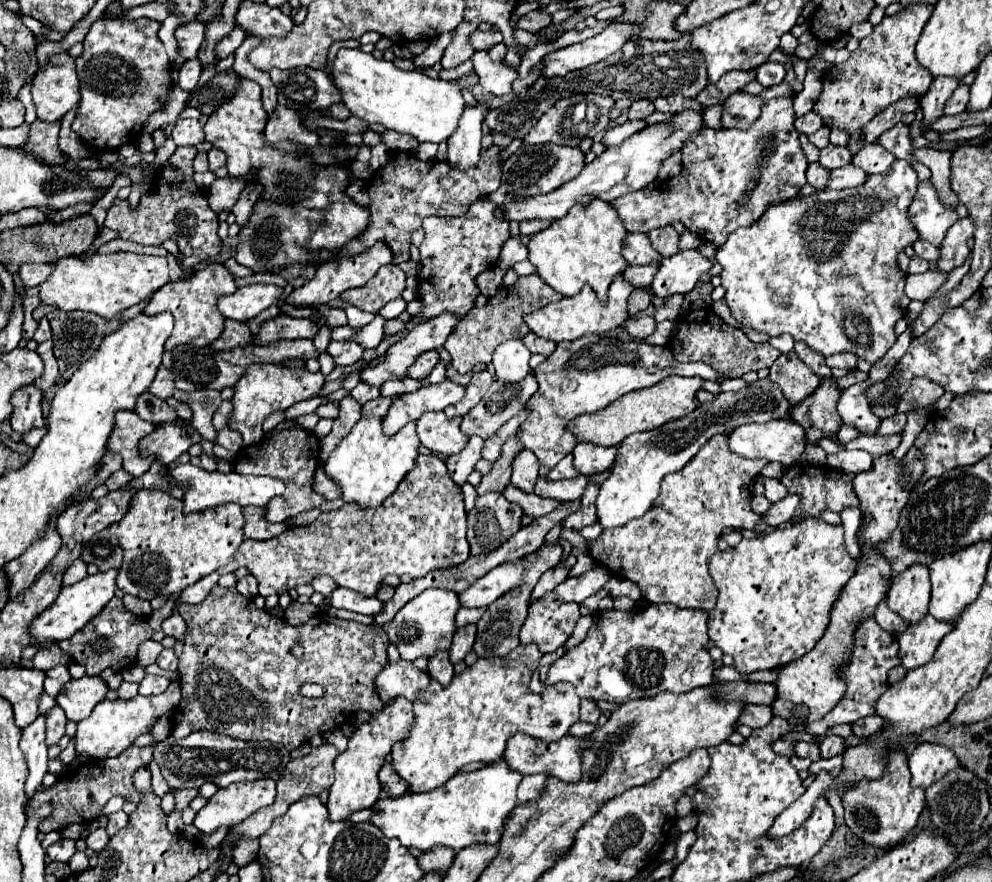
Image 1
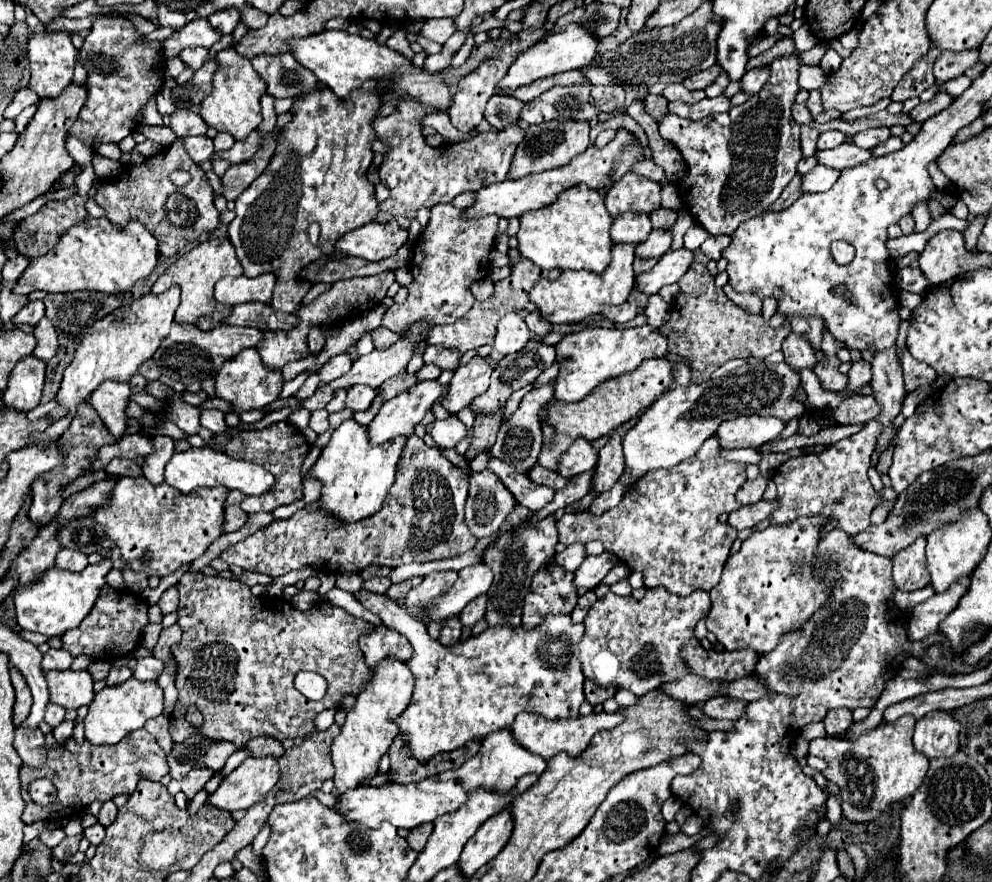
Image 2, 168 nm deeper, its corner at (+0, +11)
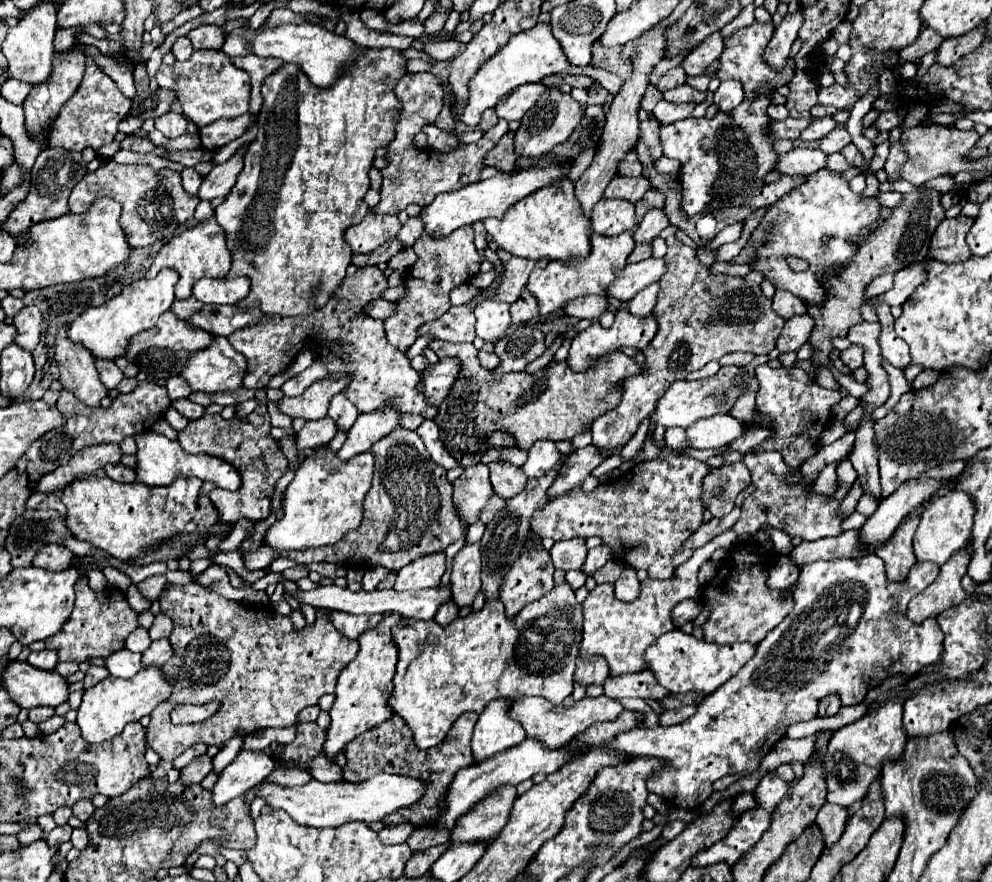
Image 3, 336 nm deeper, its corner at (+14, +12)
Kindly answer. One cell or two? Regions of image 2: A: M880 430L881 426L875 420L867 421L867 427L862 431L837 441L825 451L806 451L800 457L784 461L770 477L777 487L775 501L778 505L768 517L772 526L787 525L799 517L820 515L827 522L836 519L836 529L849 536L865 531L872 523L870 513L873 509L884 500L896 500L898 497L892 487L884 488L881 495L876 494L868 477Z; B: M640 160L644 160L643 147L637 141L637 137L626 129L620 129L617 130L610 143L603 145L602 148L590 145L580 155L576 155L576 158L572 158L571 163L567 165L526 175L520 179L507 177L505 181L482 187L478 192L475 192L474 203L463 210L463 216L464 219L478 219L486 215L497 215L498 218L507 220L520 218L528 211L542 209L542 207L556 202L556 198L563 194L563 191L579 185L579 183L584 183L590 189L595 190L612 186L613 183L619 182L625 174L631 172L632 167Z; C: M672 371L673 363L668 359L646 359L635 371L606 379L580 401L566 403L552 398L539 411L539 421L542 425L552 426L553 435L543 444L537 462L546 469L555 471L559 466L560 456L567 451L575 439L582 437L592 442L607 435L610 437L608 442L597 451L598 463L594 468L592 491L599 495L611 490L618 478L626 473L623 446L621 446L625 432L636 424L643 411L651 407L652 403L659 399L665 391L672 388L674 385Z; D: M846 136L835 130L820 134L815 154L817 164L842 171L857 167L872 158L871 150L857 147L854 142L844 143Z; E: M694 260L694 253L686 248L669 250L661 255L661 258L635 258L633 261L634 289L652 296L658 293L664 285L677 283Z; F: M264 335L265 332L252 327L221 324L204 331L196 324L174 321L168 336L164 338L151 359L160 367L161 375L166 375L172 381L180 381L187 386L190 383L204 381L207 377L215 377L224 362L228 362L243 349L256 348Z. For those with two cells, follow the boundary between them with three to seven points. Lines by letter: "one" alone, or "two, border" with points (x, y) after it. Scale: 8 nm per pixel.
A: one
B: one
C: two, border (640, 414), (636, 414), (619, 425), (609, 436)
D: two, border (844, 143), (831, 148), (817, 150)
E: two, border (659, 258), (649, 269), (635, 276)
F: one

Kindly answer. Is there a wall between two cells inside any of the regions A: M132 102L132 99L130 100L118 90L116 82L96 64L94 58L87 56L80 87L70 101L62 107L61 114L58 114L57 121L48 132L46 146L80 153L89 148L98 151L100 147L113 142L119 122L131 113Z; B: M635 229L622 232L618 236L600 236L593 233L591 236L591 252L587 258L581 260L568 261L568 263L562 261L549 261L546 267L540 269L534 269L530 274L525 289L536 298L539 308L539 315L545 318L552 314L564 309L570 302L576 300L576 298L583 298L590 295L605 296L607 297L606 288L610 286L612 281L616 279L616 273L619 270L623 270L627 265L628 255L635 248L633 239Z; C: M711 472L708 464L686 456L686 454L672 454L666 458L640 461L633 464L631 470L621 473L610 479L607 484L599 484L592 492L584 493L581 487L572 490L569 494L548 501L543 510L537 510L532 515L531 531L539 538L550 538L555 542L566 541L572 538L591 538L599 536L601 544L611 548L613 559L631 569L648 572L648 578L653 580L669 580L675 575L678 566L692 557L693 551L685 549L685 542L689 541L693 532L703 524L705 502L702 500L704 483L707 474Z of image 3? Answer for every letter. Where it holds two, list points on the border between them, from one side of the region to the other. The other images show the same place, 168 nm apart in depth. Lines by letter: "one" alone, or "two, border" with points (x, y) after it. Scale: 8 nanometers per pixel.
A: one
B: one
C: one

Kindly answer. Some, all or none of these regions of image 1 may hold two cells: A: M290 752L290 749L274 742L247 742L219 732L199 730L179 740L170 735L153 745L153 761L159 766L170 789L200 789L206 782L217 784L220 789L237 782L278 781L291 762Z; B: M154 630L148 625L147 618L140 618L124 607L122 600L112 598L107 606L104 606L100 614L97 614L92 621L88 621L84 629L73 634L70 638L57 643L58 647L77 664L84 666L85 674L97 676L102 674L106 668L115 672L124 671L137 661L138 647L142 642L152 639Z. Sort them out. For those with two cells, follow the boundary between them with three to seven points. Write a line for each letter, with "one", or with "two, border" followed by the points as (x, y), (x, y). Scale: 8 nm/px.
A: one
B: one

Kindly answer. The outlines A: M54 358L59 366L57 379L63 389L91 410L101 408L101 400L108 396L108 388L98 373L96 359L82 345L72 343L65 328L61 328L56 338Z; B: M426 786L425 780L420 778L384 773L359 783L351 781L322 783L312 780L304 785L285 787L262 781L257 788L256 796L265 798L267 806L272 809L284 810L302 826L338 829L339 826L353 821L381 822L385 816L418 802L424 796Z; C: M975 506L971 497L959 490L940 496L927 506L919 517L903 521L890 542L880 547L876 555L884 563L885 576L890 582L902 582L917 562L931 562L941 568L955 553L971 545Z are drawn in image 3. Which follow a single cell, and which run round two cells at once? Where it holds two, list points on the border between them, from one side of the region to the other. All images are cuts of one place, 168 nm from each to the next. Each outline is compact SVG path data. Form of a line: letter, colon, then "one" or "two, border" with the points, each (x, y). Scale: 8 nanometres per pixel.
A: one
B: one
C: two, border (920, 516), (912, 537), (913, 554), (917, 560)

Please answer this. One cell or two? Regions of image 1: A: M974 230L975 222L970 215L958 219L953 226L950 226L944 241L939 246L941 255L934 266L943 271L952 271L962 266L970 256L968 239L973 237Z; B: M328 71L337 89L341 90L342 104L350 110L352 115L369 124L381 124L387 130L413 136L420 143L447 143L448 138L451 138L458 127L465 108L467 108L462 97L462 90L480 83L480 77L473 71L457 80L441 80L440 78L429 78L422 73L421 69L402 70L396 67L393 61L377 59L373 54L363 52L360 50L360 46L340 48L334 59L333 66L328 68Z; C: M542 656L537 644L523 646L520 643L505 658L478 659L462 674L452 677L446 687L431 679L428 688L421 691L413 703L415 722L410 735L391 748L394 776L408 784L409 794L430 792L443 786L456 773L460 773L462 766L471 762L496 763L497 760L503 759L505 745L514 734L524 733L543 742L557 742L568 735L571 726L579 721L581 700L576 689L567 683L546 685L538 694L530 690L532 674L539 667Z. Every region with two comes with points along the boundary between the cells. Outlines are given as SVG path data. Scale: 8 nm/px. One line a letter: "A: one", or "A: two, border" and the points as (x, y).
A: one
B: one
C: one

